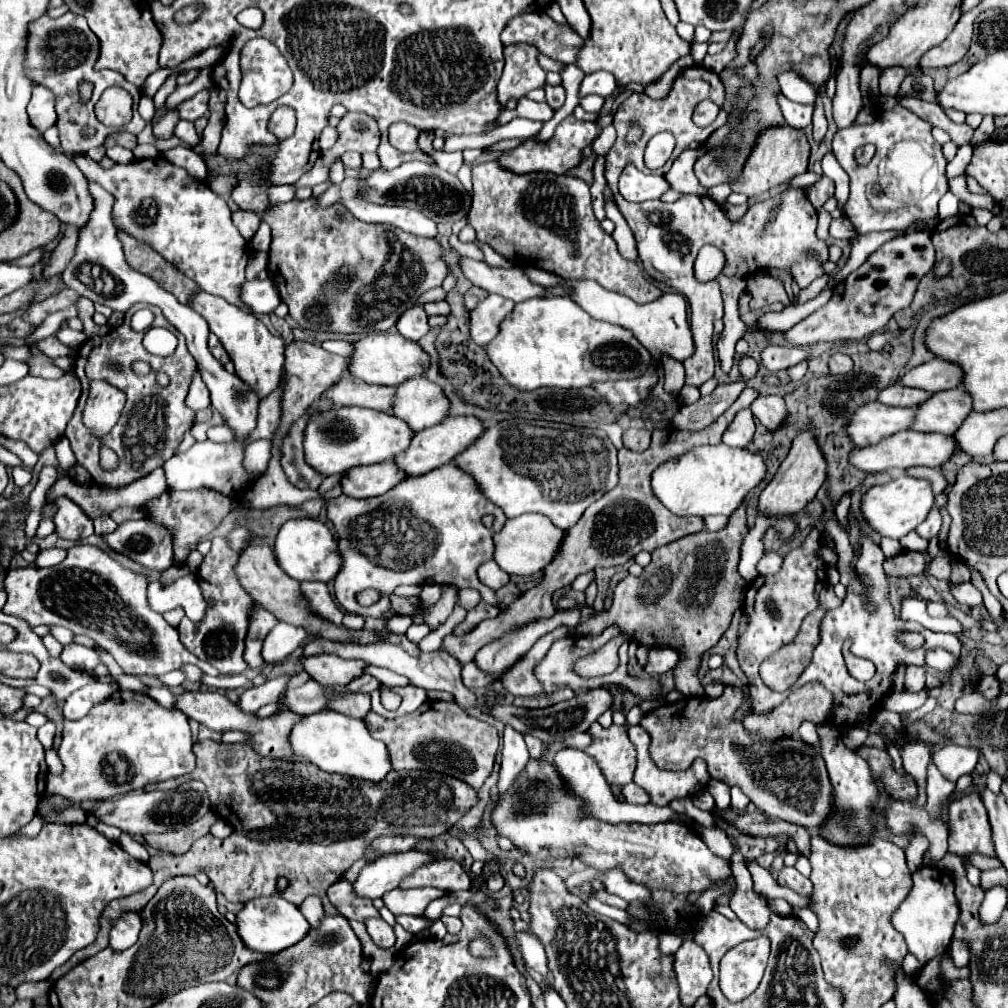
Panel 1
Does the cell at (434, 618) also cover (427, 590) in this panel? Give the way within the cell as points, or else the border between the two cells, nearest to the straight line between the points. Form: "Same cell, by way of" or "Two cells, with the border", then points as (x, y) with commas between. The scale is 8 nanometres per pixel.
Two cells, with the border (425, 610), (427, 608), (430, 608), (432, 605), (435, 605), (441, 599), (441, 585)

